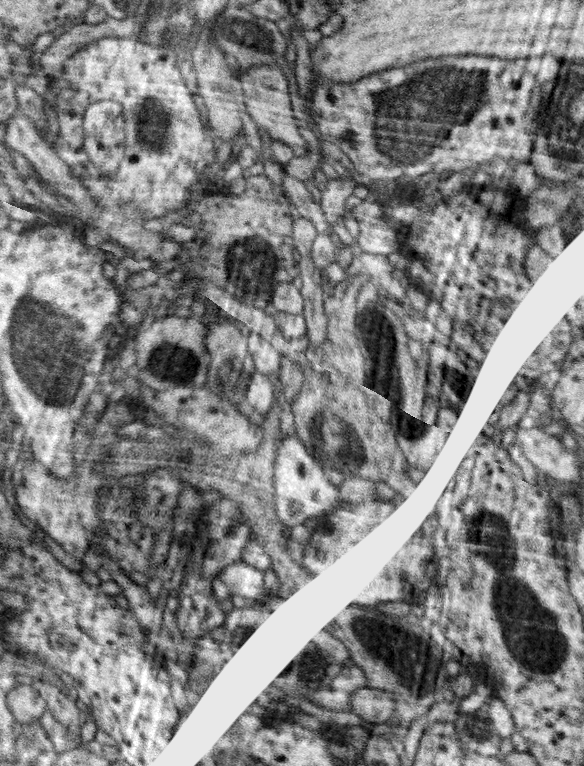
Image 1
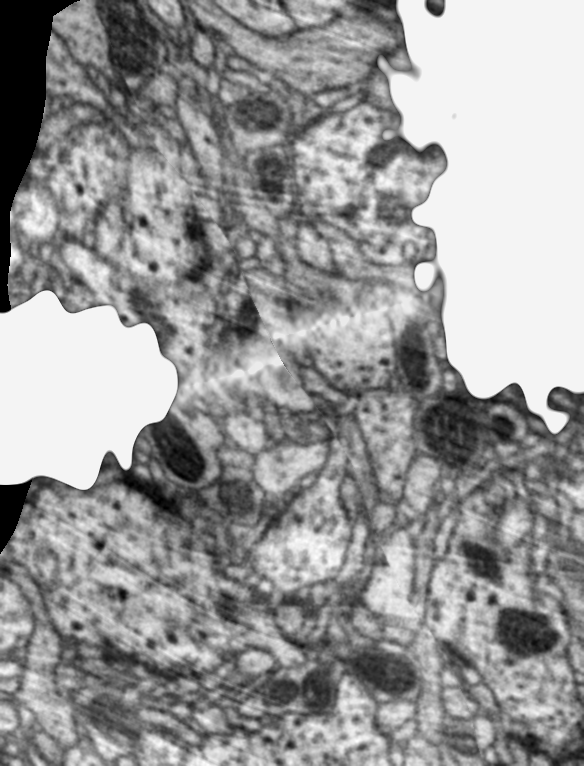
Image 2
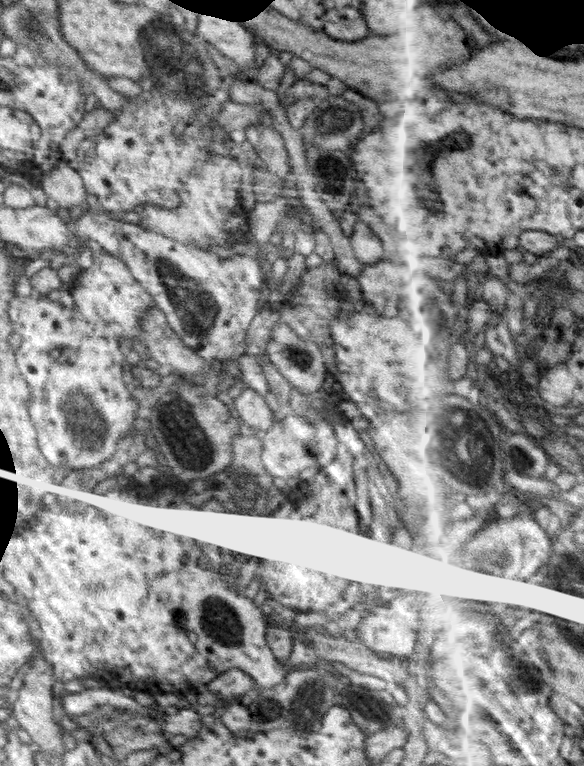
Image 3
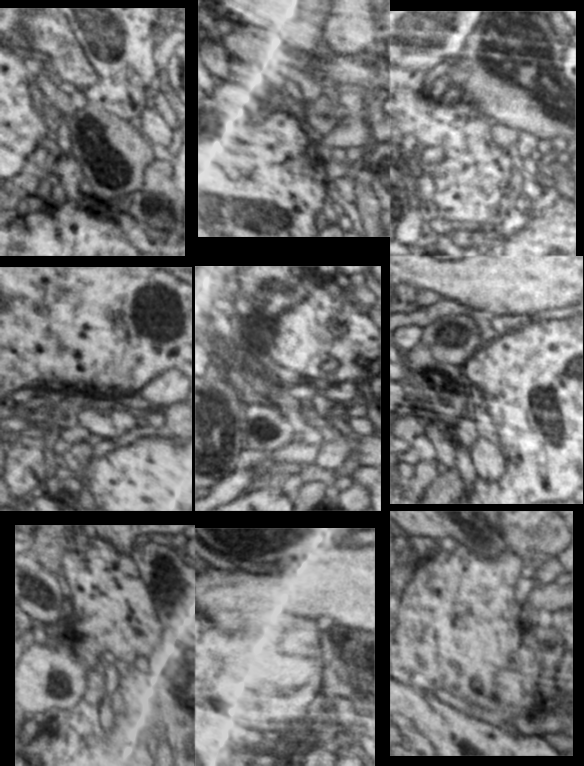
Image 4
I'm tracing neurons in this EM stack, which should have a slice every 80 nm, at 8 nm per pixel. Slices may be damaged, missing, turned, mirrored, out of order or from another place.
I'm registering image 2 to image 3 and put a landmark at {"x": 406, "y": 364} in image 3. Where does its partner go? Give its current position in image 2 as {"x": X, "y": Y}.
{"x": 381, "y": 349}

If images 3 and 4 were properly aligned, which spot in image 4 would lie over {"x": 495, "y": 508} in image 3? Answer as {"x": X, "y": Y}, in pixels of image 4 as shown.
{"x": 232, "y": 494}

